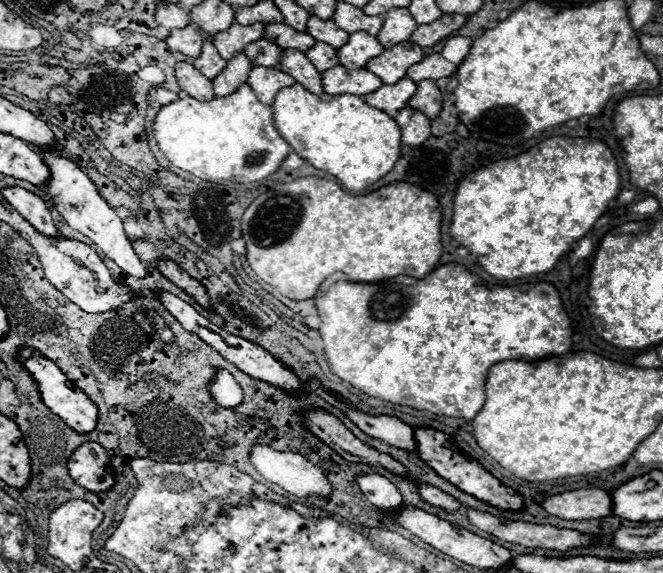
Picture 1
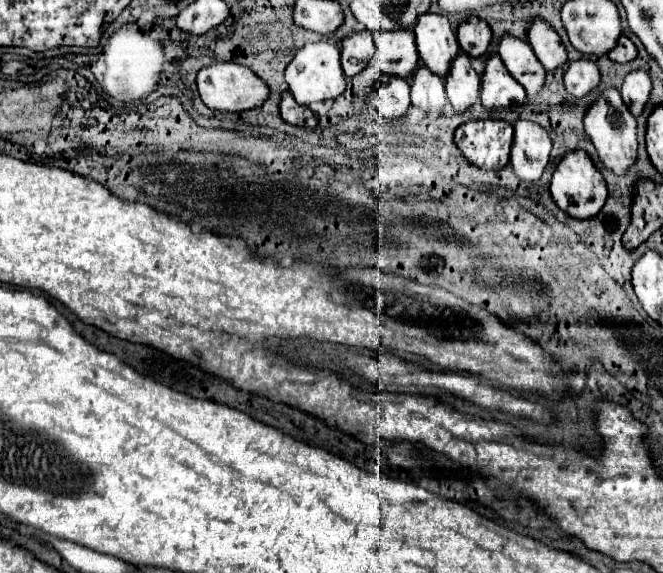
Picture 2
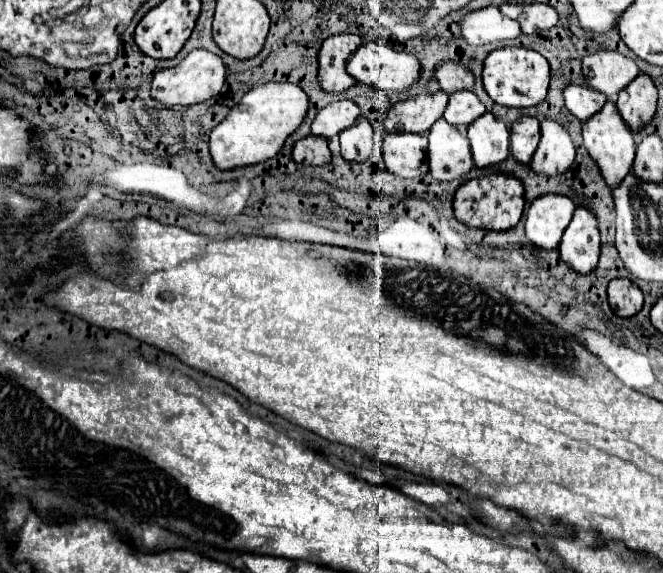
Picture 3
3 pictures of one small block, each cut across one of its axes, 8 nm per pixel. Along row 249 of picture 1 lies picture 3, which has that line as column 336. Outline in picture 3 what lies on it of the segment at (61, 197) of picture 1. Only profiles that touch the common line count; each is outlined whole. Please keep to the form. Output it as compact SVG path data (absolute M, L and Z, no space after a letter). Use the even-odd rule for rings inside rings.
M336 100L318 110L312 122L312 134L330 138L352 126L360 118L360 108L352 100Z

